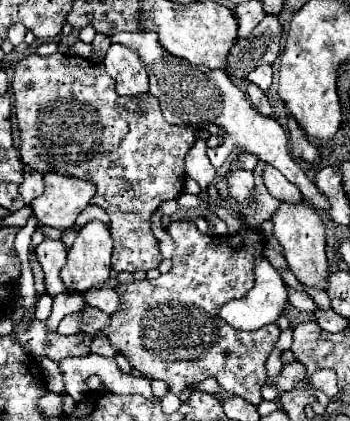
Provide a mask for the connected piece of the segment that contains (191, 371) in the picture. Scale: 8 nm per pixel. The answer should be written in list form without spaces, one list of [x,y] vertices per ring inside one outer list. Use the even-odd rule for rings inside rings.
[[[176,221],[166,227],[166,233],[174,241],[174,257],[172,257],[172,269],[166,275],[160,275],[156,279],[144,279],[144,281],[132,281],[128,285],[118,283],[114,289],[120,293],[122,305],[112,315],[110,325],[100,329],[96,335],[104,335],[112,341],[112,347],[120,355],[128,359],[132,369],[140,371],[148,379],[162,379],[166,381],[168,389],[176,395],[182,393],[182,389],[188,383],[198,383],[208,377],[214,377],[220,387],[224,387],[228,393],[234,393],[242,399],[246,399],[252,405],[262,403],[260,389],[266,383],[266,361],[272,353],[280,329],[278,325],[266,325],[258,331],[238,331],[230,327],[226,321],[218,317],[218,311],[224,303],[242,299],[254,286],[254,259],[262,255],[262,249],[266,245],[264,237],[250,227],[244,227],[240,233],[226,235],[226,237],[214,237],[200,233],[194,223],[190,221]]]

